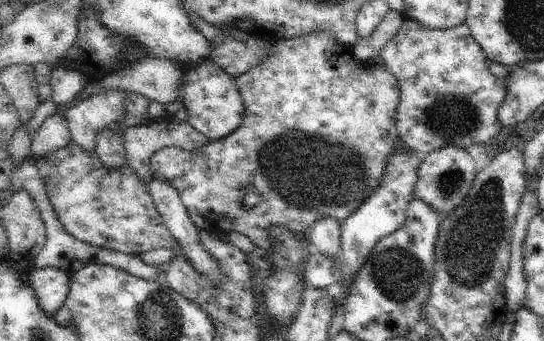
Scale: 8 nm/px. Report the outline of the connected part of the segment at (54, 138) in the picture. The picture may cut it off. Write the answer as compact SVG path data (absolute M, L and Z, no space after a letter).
M64 115L49 116L31 136L31 152L27 161L33 165L39 156L53 154L55 150L71 143L71 135Z

